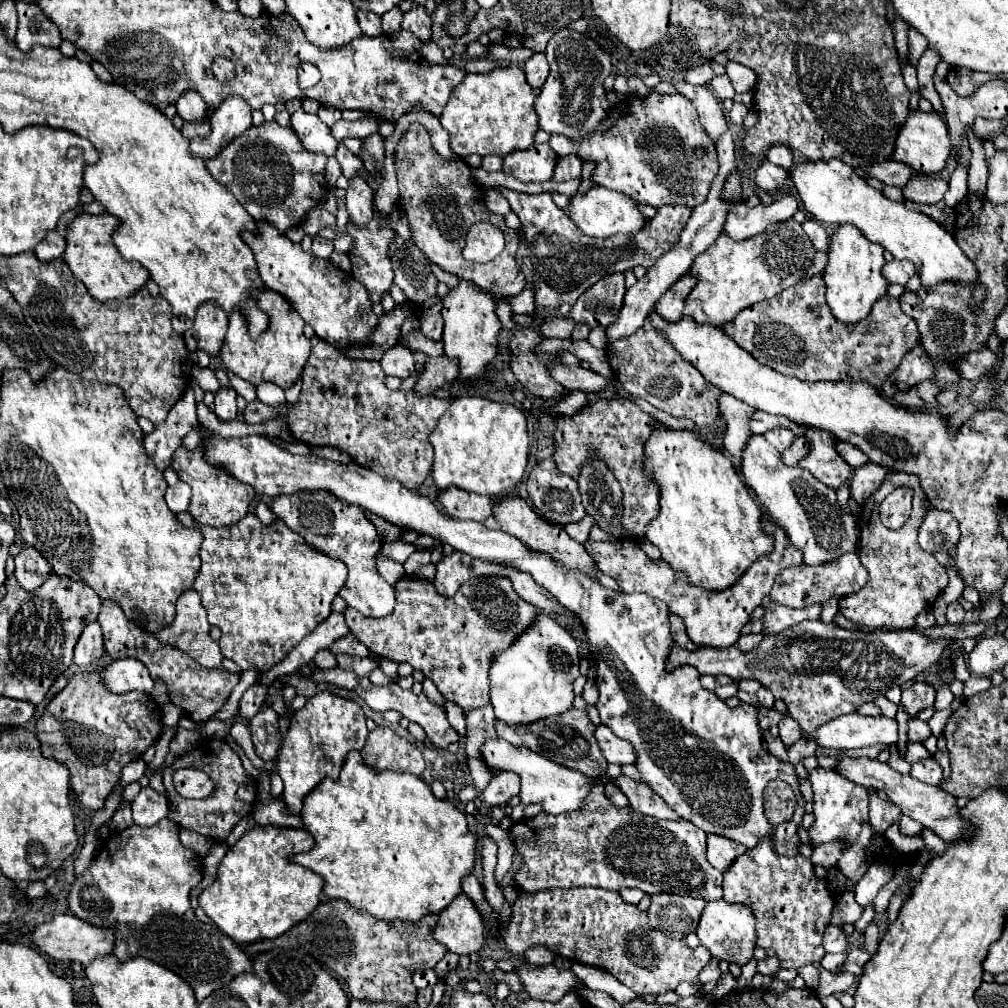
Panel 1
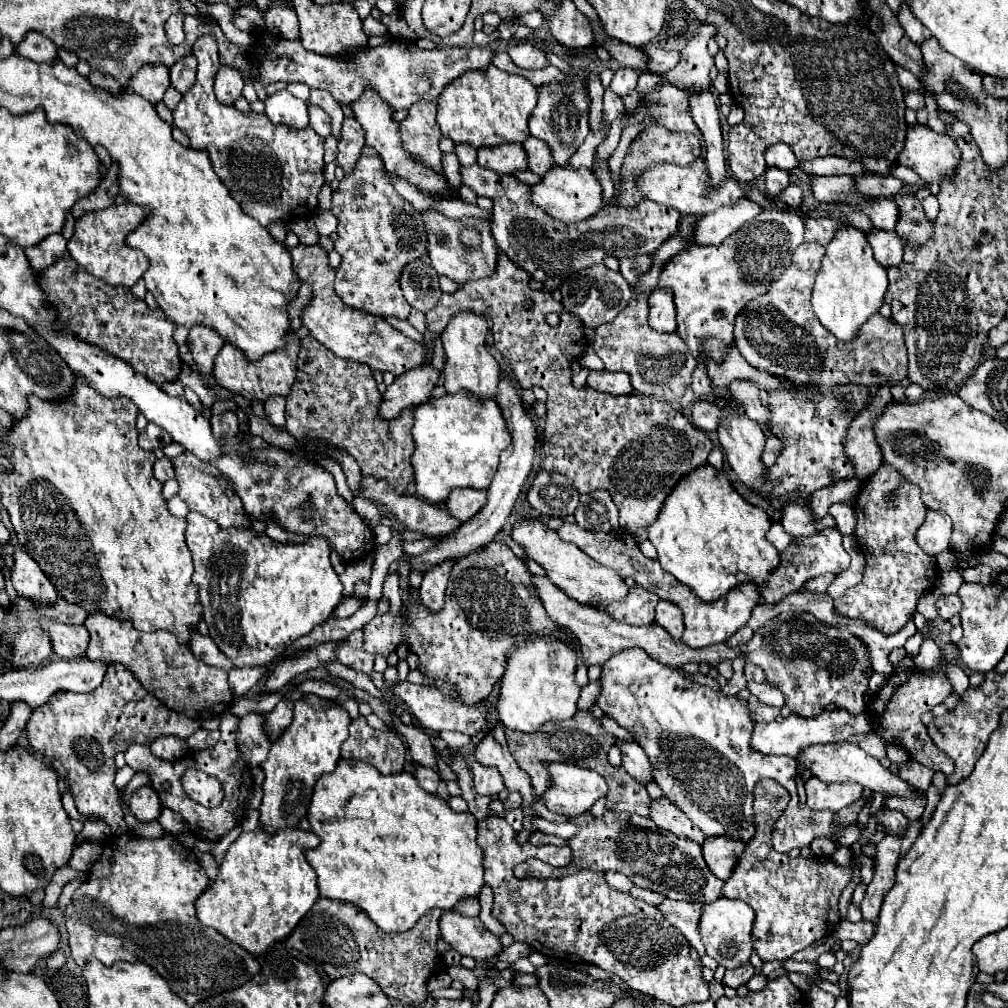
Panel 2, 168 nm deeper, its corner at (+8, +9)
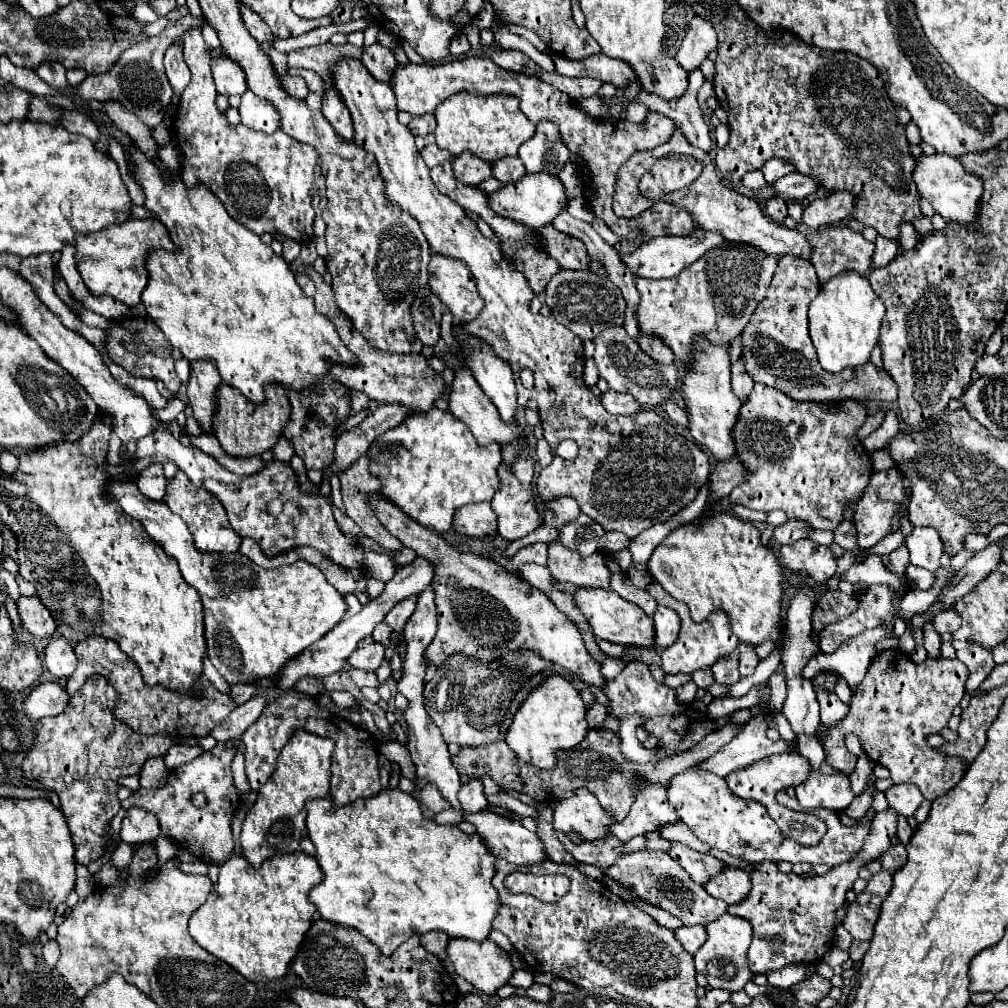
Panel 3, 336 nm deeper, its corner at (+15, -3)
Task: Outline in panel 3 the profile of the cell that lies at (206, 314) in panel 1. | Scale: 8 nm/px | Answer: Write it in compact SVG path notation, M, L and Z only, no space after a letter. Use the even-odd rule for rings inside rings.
M193 361L191 379L187 383L189 405L193 407L193 417L197 419L203 433L213 433L213 413L217 411L217 389L221 377L213 363Z

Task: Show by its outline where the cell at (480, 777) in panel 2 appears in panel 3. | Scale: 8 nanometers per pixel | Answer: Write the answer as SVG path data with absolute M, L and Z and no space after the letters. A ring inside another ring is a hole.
M479 779L463 785L457 793L457 799L461 801L461 809L465 813L479 813L483 809L489 809L489 803L483 793L483 783Z

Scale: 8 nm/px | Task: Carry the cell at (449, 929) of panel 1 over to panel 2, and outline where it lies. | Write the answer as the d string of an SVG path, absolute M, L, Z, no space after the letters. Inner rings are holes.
M456 909L440 915L440 937L460 955L470 955L476 961L490 961L502 951L498 937L492 935L480 919L464 917Z

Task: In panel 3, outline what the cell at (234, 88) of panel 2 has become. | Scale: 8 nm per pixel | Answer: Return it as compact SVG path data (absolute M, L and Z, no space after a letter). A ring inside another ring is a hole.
M215 57L211 59L211 71L215 79L215 87L221 95L241 95L247 91L245 75L241 73L241 67L237 67L231 59L227 57Z

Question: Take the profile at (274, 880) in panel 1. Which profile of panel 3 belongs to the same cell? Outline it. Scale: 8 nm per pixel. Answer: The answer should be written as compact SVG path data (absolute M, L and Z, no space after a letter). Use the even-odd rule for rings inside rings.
M289 853L263 861L259 869L251 867L243 855L231 855L219 873L219 883L207 901L191 915L189 933L191 937L211 955L237 969L251 983L269 983L285 977L289 963L297 955L297 949L309 931L317 907L309 901L309 891L323 881L317 859L305 853Z

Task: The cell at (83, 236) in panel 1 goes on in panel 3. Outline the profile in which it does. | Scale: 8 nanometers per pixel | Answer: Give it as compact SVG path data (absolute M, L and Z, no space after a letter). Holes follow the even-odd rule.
M131 219L123 225L109 225L97 233L77 239L75 249L77 271L91 295L111 295L127 307L137 307L149 281L149 271L145 267L149 253L155 249L173 251L175 245L159 219Z

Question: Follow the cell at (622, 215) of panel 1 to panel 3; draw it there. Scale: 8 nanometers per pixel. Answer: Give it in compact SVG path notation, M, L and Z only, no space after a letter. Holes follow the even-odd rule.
M535 173L535 175L525 175L521 177L521 181L503 185L501 189L489 193L489 207L501 217L517 221L529 229L539 229L545 223L551 223L555 215L567 207L567 197L561 181L555 175Z

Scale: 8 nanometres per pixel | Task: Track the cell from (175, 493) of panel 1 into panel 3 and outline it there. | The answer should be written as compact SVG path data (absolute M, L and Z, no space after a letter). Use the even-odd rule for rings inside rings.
M151 463L147 469L143 469L137 477L137 487L139 491L153 499L153 501L163 501L165 495L165 477L163 477L163 465L161 463Z

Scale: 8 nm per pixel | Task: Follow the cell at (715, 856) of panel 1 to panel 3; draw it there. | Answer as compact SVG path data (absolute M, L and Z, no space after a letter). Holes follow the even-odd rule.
M727 867L715 879L711 879L705 885L705 889L713 897L723 899L729 905L735 905L735 903L741 903L749 895L749 875L735 867Z

